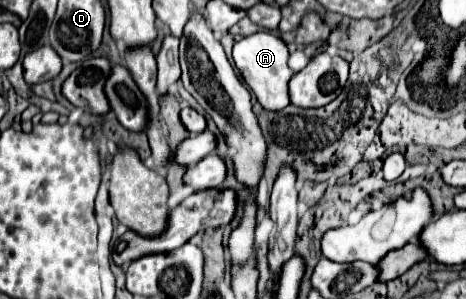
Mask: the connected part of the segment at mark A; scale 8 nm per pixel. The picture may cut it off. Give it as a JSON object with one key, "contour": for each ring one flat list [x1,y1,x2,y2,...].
{"contour":[[268,31,248,35,234,45,232,57,236,61,236,67,240,69,240,75,244,77,244,81,248,83,248,87,256,95,258,103,266,111,282,111,284,107,290,105,288,81,292,77,292,71,288,67,288,47,280,37,276,37]]}

